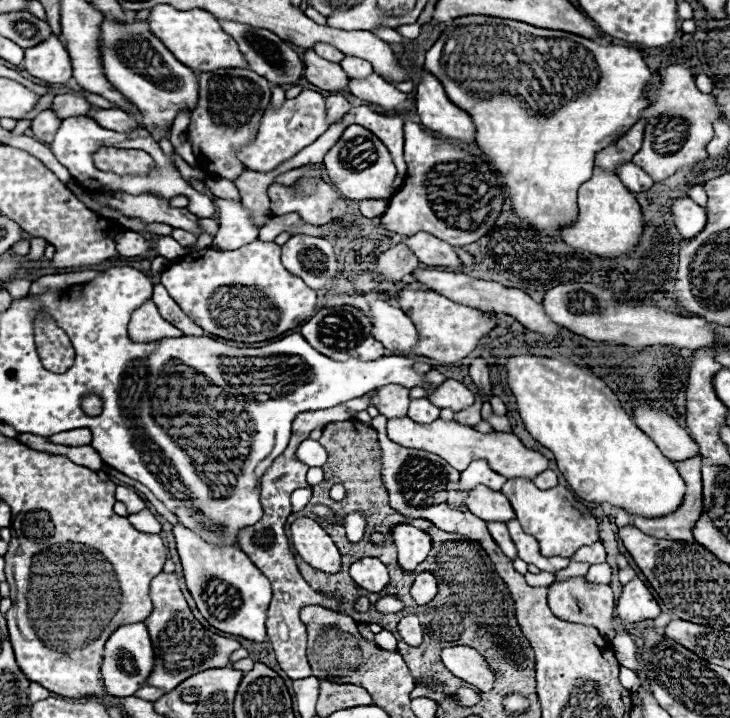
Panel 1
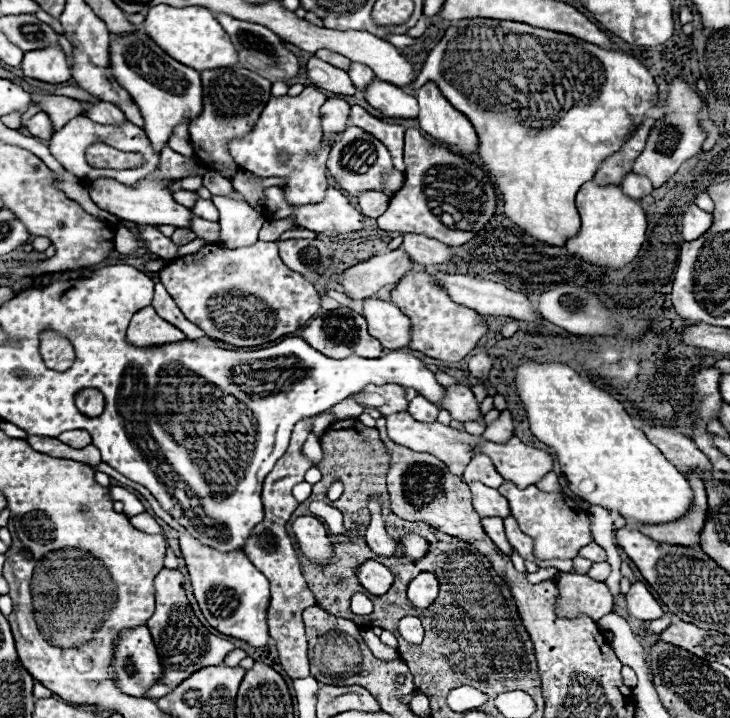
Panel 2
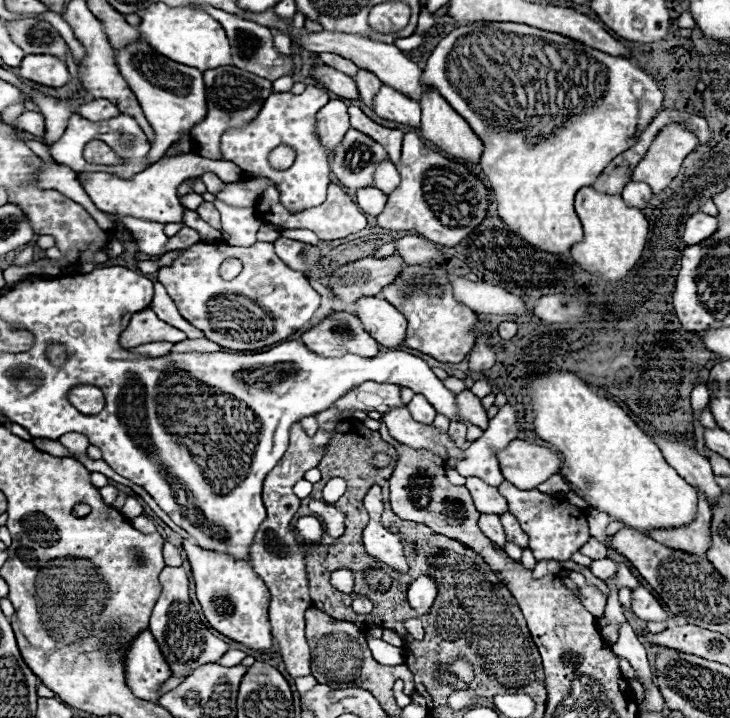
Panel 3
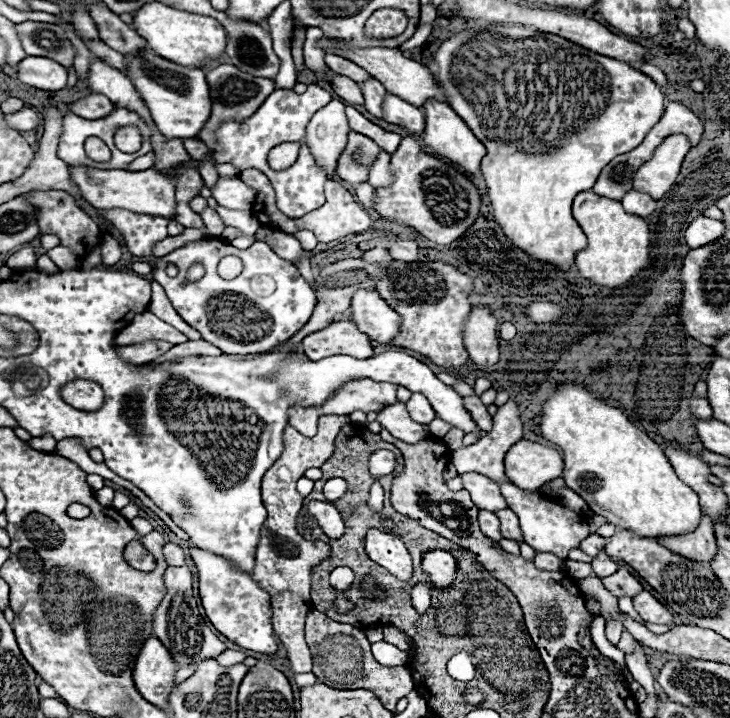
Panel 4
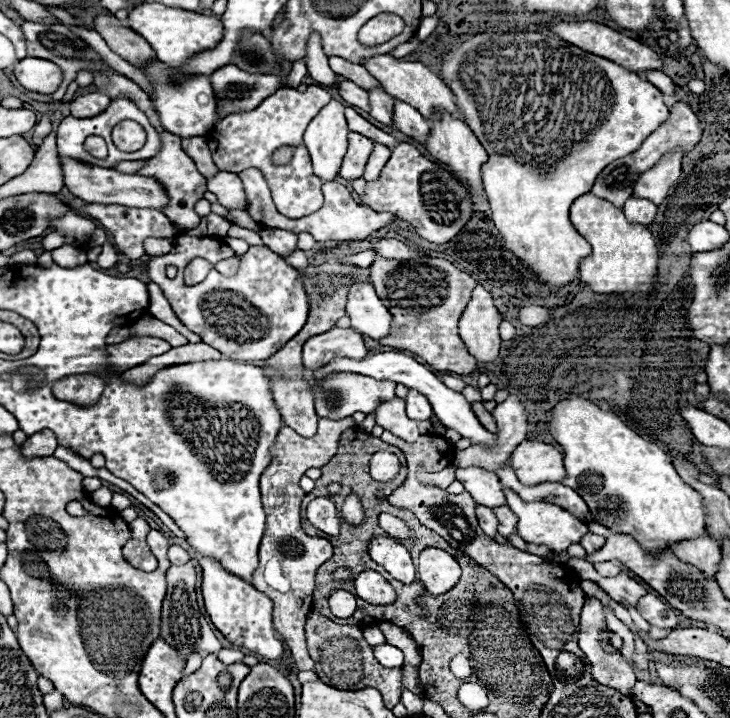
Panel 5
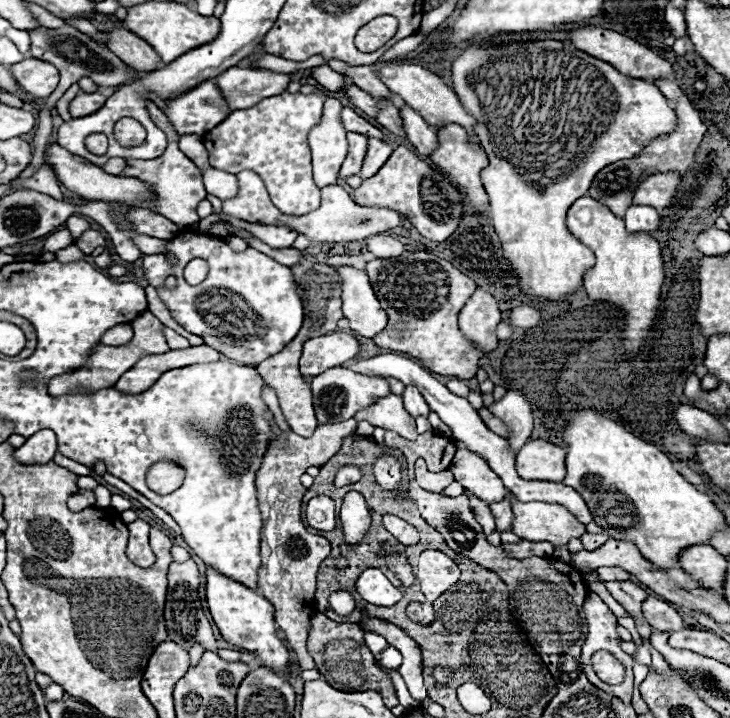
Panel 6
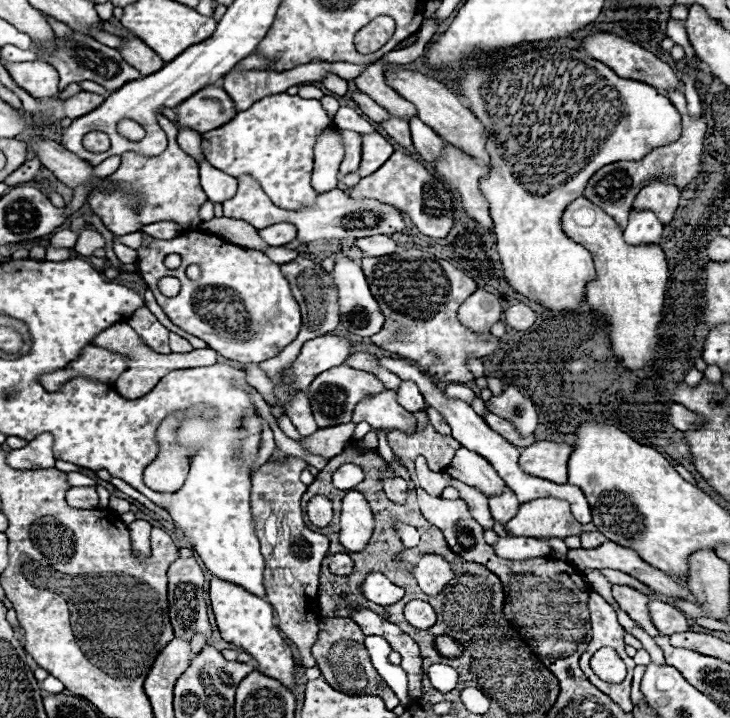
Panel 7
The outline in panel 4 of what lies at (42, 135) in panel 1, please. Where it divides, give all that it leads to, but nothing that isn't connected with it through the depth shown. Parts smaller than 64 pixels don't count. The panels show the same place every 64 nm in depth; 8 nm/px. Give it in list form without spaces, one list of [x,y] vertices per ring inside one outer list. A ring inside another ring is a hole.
[[[24,108],[24,110],[20,110],[20,112],[12,114],[12,116],[4,116],[4,118],[6,118],[8,126],[18,130],[18,132],[22,132],[22,130],[36,130],[42,124],[40,116],[34,110],[30,110],[30,108]]]

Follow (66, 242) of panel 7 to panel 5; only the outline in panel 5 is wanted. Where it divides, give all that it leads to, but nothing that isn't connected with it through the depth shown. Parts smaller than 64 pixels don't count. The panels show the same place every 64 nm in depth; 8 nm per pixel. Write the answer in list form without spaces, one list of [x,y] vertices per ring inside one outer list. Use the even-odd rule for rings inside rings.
[[[50,232],[50,234],[44,236],[42,246],[44,246],[44,250],[48,250],[48,252],[54,250],[54,248],[60,248],[60,246],[64,246],[64,236],[62,236],[60,232]]]

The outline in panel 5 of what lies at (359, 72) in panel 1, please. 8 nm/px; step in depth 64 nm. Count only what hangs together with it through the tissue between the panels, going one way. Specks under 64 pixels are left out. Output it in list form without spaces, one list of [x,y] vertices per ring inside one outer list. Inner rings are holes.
[[[372,88],[368,90],[368,100],[370,100],[370,116],[392,126],[392,100],[394,98],[386,94],[382,88]]]

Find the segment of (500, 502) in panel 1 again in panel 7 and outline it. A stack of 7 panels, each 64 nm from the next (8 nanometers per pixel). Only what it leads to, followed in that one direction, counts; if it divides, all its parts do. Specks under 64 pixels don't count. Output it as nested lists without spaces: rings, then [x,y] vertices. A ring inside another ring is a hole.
[[[466,448],[456,450],[456,456],[446,470],[452,478],[458,478],[464,484],[478,488],[488,498],[498,496],[498,492],[504,490],[502,478],[494,472],[494,468],[490,468],[488,460]]]

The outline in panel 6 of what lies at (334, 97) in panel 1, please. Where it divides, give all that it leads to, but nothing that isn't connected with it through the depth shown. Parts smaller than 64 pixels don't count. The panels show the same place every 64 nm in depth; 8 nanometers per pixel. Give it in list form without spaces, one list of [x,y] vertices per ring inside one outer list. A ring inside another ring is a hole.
[[[328,98],[320,122],[308,132],[314,180],[320,188],[328,184],[336,184],[338,170],[348,152],[346,128],[342,128],[342,120],[340,120],[342,108],[344,106],[336,98]]]

